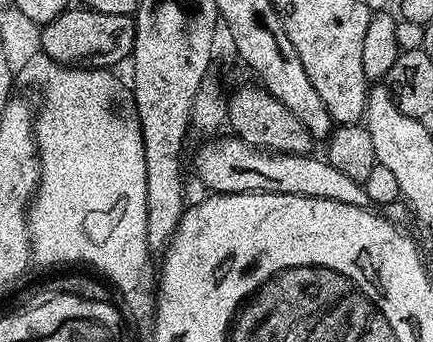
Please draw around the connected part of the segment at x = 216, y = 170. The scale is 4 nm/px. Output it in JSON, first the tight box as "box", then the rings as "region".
{"box":[196,138,368,208],"region":[[[220,138],[209,139],[212,141],[202,145],[196,156],[196,176],[213,193],[277,192],[333,200],[359,208],[368,204],[363,184],[342,174],[342,170],[335,168],[327,158],[319,160],[316,154],[298,156],[293,152],[266,152],[263,148],[251,148],[244,140],[216,139]]]}

